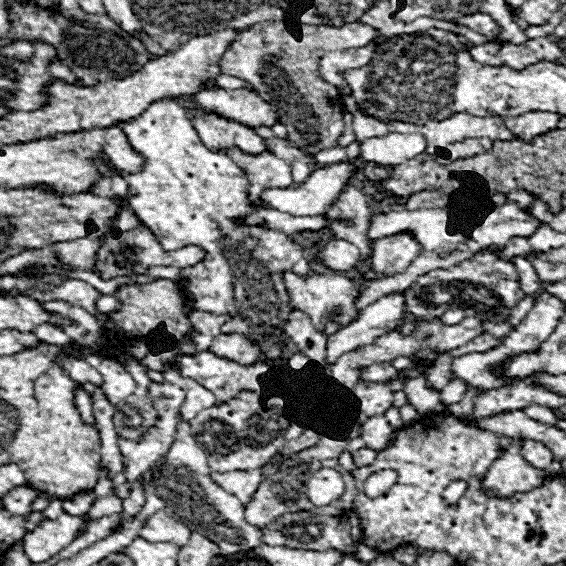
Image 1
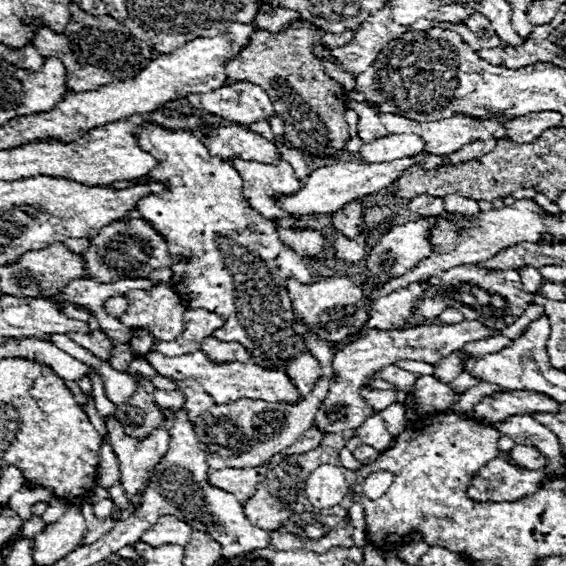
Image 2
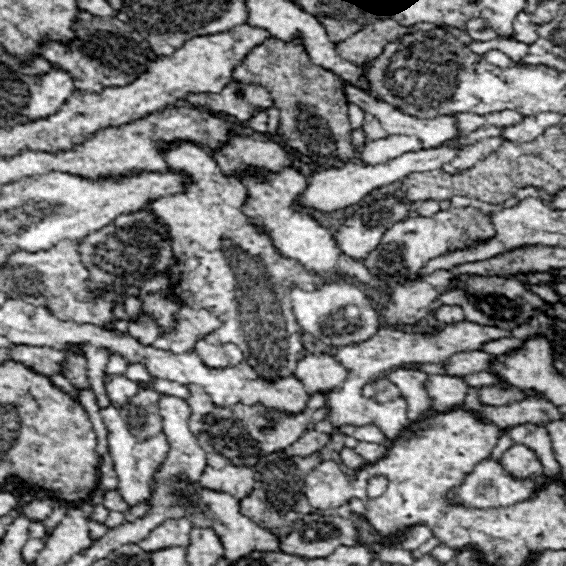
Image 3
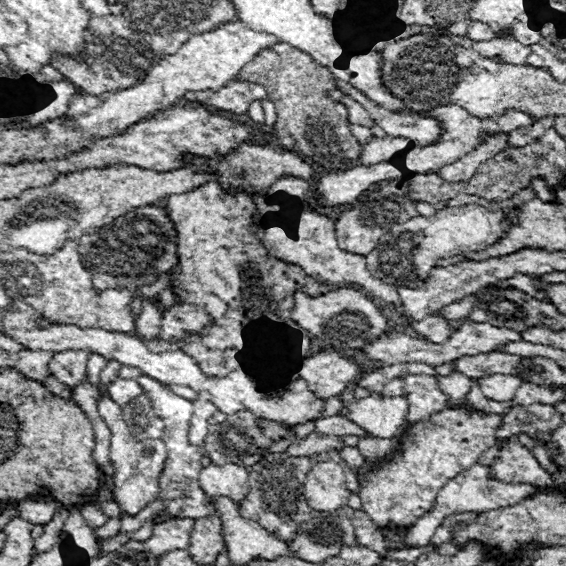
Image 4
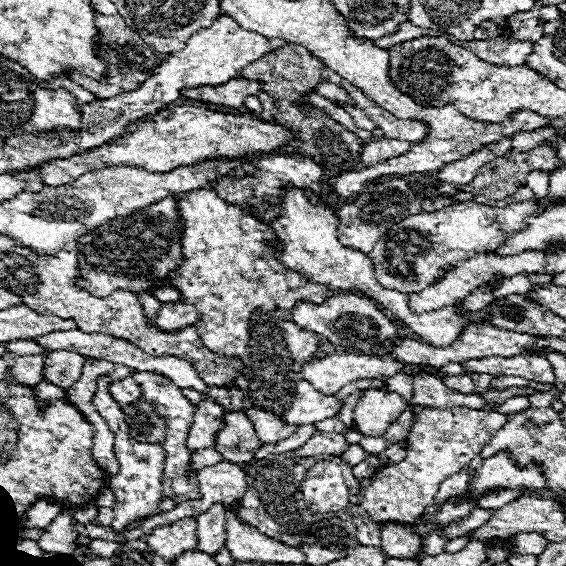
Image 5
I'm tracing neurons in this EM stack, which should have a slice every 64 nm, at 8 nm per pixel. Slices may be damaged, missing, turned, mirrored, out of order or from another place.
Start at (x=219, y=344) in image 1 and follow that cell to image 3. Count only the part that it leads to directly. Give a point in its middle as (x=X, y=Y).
(x=227, y=357)

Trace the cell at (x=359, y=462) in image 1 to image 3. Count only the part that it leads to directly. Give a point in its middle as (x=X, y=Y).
(x=372, y=452)

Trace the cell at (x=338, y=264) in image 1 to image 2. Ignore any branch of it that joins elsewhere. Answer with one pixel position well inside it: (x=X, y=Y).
(x=349, y=251)

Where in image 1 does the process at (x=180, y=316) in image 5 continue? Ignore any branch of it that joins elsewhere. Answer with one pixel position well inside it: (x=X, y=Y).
(x=207, y=326)

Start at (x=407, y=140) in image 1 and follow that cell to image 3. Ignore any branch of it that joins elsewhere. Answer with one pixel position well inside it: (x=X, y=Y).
(x=378, y=152)

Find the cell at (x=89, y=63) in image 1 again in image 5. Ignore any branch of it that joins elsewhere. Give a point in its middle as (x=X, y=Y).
(x=131, y=63)

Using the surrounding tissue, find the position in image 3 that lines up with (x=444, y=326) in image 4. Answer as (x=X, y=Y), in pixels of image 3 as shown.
(x=444, y=326)

